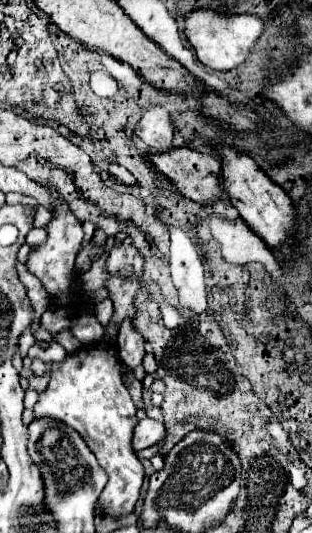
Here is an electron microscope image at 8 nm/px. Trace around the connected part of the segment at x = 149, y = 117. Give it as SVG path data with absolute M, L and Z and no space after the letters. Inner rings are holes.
M148 107L134 133L150 147L168 147L174 137L174 125L164 107Z

